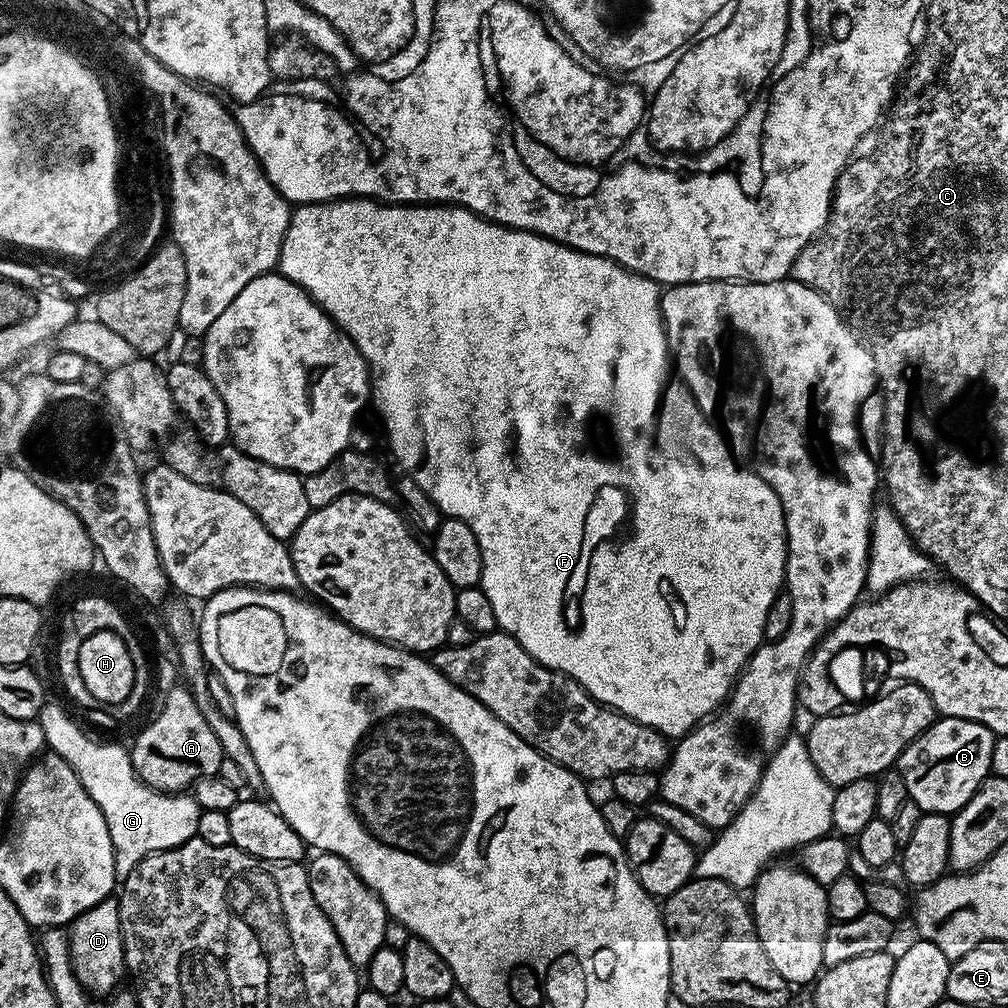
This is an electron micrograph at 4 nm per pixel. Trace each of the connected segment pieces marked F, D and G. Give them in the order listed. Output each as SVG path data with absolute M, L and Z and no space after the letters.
M349 196L346 200L327 200L321 204L299 205L293 211L286 238L282 242L278 272L290 282L300 285L356 343L356 348L368 361L369 369L374 373L375 400L377 396L375 407L380 419L384 421L387 447L392 447L397 462L404 467L407 475L414 478L414 482L418 482L418 486L422 486L424 493L440 507L445 517L466 522L466 526L474 530L474 538L478 538L478 546L482 550L482 578L478 586L484 591L486 598L490 598L490 606L494 606L497 629L515 638L542 666L566 674L571 680L577 680L605 708L613 708L615 712L621 712L632 720L642 722L661 732L665 738L686 736L701 720L711 717L728 699L736 677L744 671L748 658L756 653L756 649L764 640L764 623L770 610L770 602L774 602L774 598L785 587L784 563L788 553L788 539L784 529L784 511L778 502L778 494L774 494L774 490L763 480L759 472L751 467L743 468L736 461L736 456L728 445L729 437L717 425L716 429L712 425L713 421L696 405L696 399L692 397L692 391L687 384L674 378L674 360L670 355L668 334L664 331L664 315L660 313L661 285L642 274L631 272L629 268L624 268L610 258L579 252L536 232L495 224L494 221L486 220L468 208L450 204L385 204L362 196Z
M109 898L98 902L98 906L86 910L79 918L72 921L70 925L70 963L73 972L80 980L80 984L89 993L108 992L107 994L112 994L121 987L120 979L125 979L126 976L124 935L122 934L122 922L120 921L120 905L115 899Z
M51 702L41 708L38 722L44 731L44 743L76 771L84 789L94 798L106 818L114 846L114 870L122 882L146 858L155 852L170 850L197 835L201 808L191 794L159 792L138 778L129 749L120 744L99 744L91 740L62 709Z

